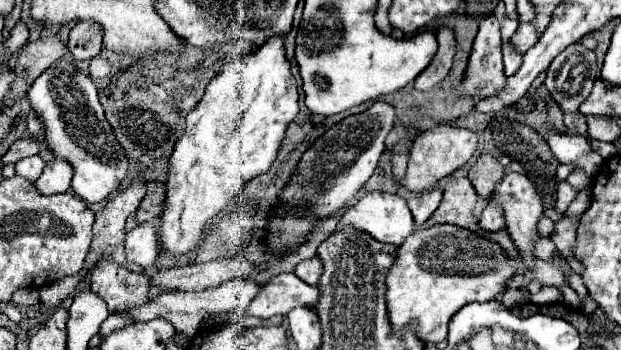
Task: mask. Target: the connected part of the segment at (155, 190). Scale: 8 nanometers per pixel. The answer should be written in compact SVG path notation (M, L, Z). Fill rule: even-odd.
M147 181L147 195L143 197L139 209L137 209L137 223L147 223L149 219L157 217L161 213L161 205L165 201L165 183L159 181Z

